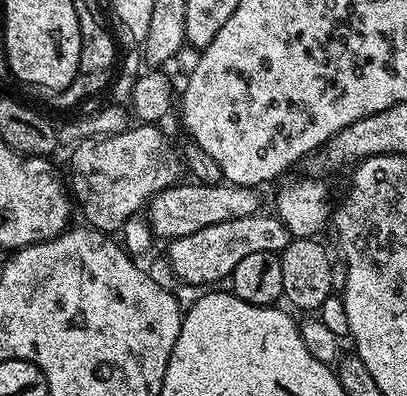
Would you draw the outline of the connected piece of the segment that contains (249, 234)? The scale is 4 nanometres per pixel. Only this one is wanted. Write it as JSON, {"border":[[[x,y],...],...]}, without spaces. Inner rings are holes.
{"border":[[[259,211],[244,219],[232,219],[224,223],[212,223],[212,227],[200,227],[200,231],[192,231],[192,235],[178,237],[169,242],[170,268],[181,281],[193,285],[214,287],[217,281],[225,282],[233,273],[236,263],[244,259],[244,255],[252,255],[256,251],[281,254],[284,246],[292,240],[289,229],[277,215]]]}

